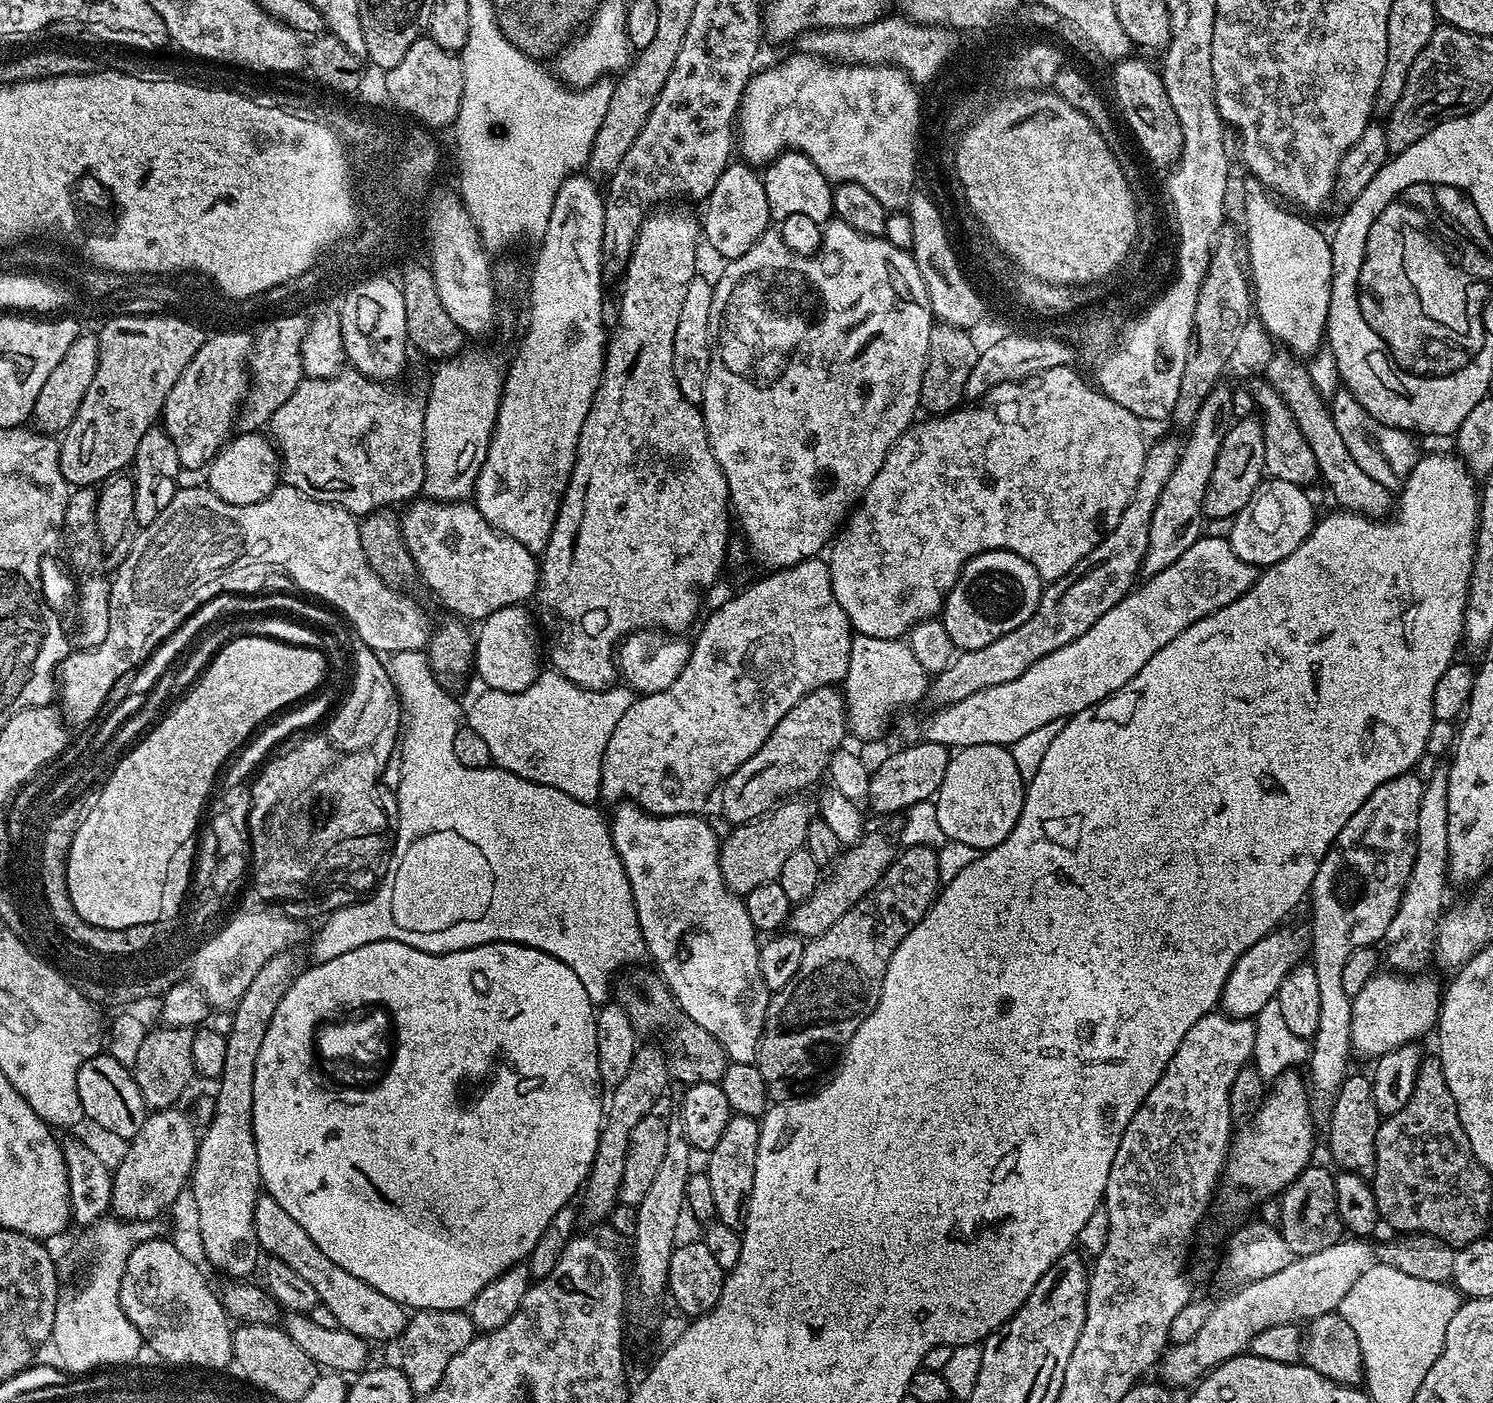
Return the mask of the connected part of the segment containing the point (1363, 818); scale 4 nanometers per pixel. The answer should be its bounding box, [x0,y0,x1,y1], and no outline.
[1306,771,1425,1125]

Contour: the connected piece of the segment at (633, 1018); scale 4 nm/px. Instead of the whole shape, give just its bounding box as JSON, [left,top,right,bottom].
[614,966,730,1086]

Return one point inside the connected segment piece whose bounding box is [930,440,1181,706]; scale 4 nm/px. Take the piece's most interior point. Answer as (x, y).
(1068, 606)

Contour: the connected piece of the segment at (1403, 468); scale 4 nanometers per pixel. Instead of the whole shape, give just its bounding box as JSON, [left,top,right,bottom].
[1329,386,1420,490]

